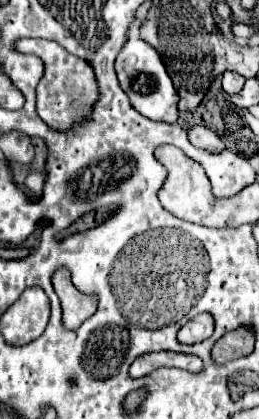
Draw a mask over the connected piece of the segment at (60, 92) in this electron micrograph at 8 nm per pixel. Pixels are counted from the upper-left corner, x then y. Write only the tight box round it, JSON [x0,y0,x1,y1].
[16,39,98,131]

